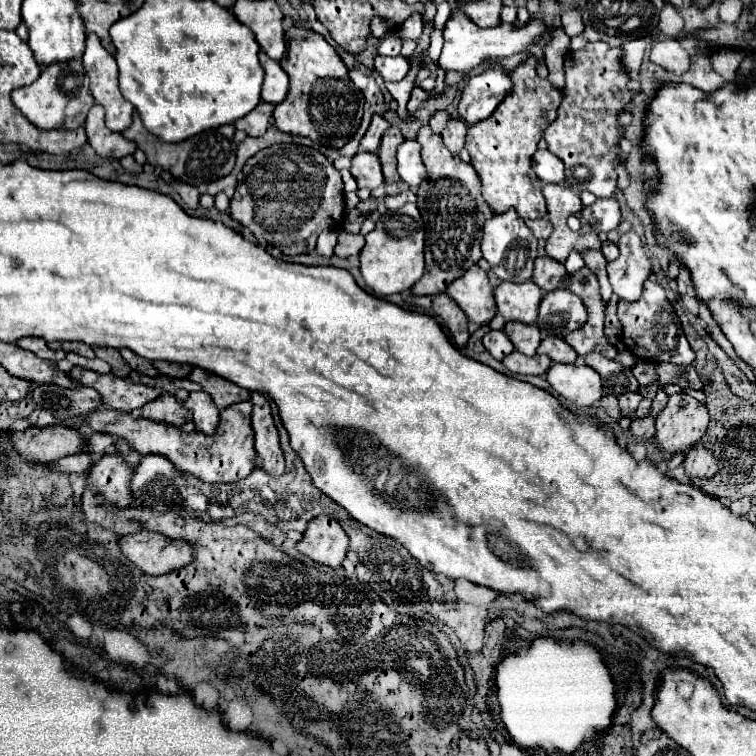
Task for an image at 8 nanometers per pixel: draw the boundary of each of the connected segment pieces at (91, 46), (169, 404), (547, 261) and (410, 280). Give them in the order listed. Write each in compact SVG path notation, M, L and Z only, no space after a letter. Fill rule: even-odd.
M89 33L83 65L91 79L91 93L105 107L105 123L111 131L125 131L133 123L135 107L121 95L117 85L117 63L103 49L101 41Z
M163 393L161 397L157 397L155 401L143 405L141 409L141 417L145 419L153 419L153 421L165 421L171 425L183 425L185 421L191 421L191 413L183 407L183 403L179 403L173 395Z
M537 257L535 261L535 273L533 273L533 283L537 283L545 291L555 291L559 289L567 277L567 271L563 263L553 261L551 257Z
M413 203L403 205L397 211L381 215L375 231L365 235L367 245L361 251L361 273L365 283L377 295L393 295L411 289L423 275L425 269L425 227L419 209Z

